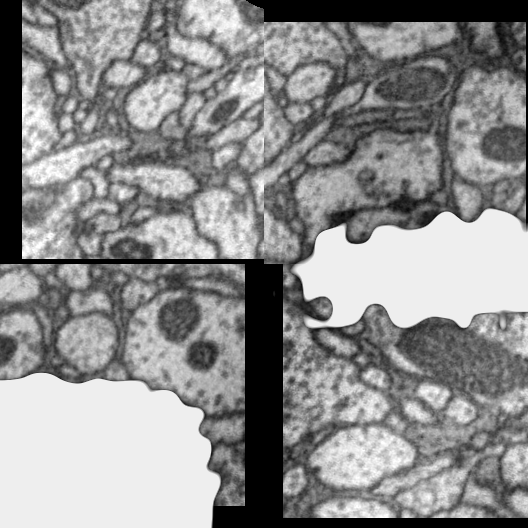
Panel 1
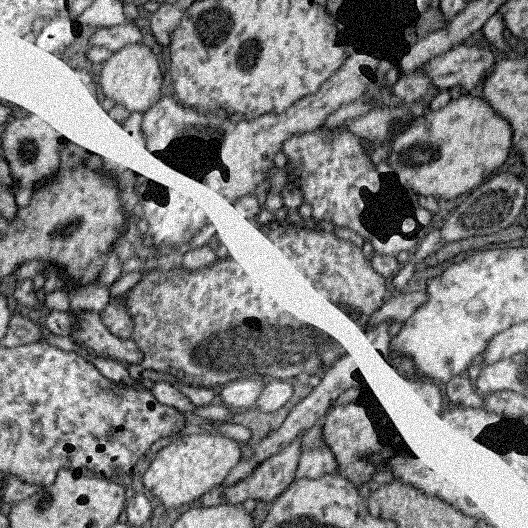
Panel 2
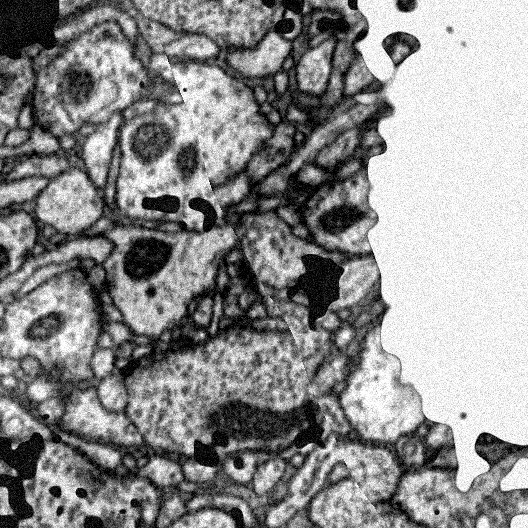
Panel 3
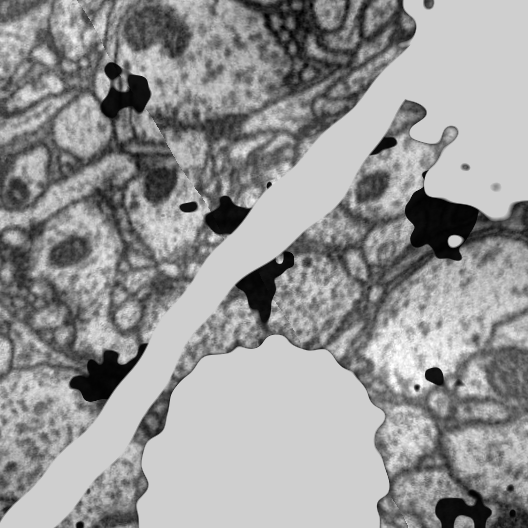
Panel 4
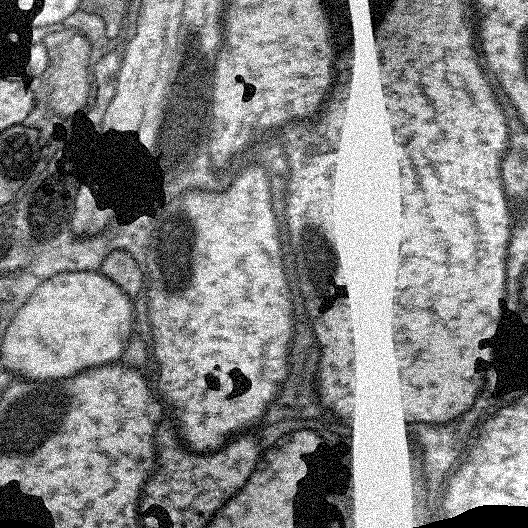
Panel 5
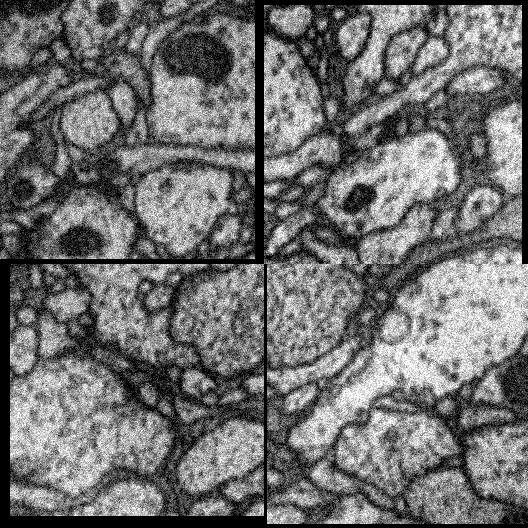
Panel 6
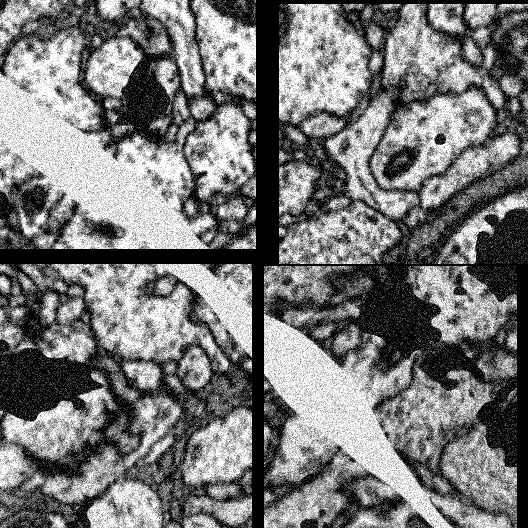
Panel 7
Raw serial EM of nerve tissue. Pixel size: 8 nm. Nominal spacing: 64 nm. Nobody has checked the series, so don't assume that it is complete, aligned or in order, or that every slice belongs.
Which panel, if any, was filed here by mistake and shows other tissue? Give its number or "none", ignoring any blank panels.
5

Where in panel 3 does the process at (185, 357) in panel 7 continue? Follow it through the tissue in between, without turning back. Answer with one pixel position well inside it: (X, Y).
(161, 471)

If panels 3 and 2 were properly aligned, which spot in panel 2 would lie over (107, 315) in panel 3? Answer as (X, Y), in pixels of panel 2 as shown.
(136, 217)

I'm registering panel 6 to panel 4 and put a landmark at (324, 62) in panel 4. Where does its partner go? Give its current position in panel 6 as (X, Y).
(348, 93)

